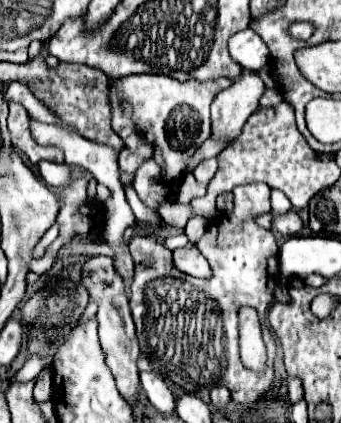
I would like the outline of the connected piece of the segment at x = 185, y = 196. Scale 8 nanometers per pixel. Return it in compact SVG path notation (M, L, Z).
M186 173L186 177L182 177L182 183L180 183L178 203L190 203L194 197L204 197L206 188L207 185L200 185L192 173Z

